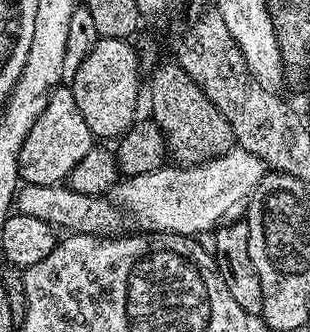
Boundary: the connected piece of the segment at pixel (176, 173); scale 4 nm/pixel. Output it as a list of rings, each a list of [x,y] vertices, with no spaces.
[[[235,147],[224,155],[214,157],[210,161],[201,161],[199,165],[183,165],[181,167],[163,167],[148,175],[136,175],[125,178],[117,186],[116,194],[122,205],[142,224],[141,228],[155,233],[185,233],[187,235],[209,234],[223,223],[239,220],[246,212],[250,196],[264,176],[262,160],[252,155],[247,149]]]

